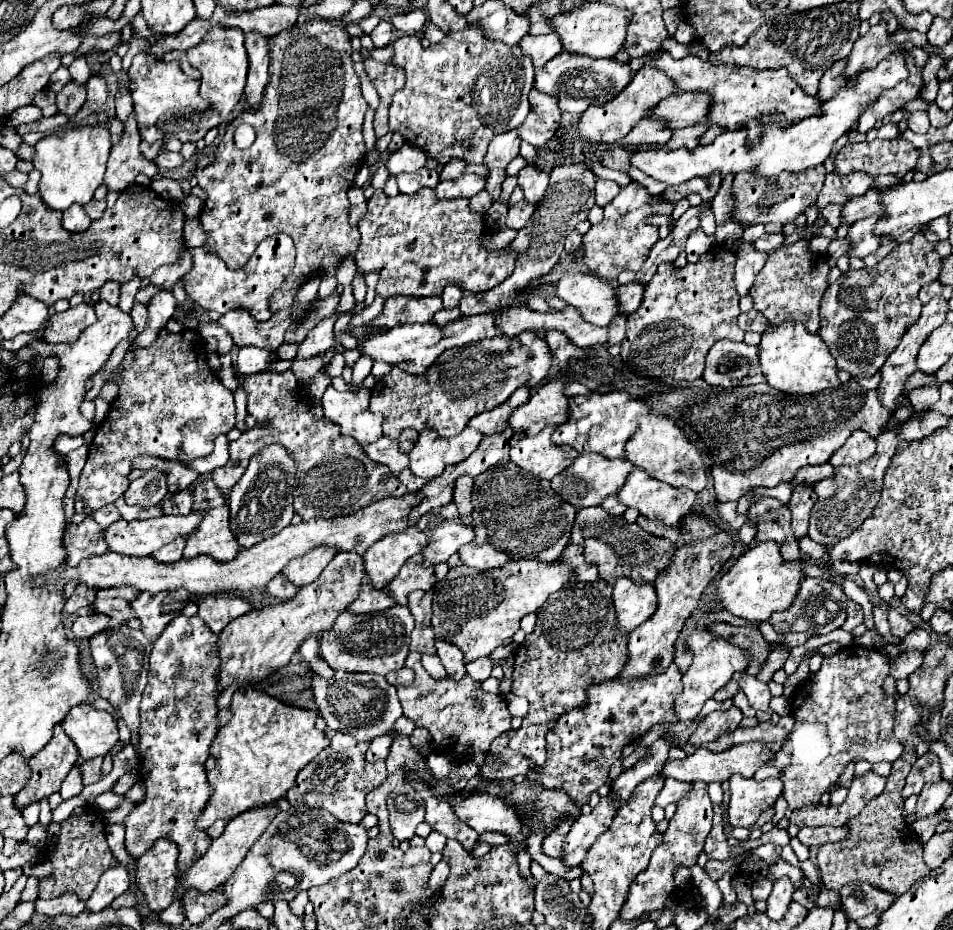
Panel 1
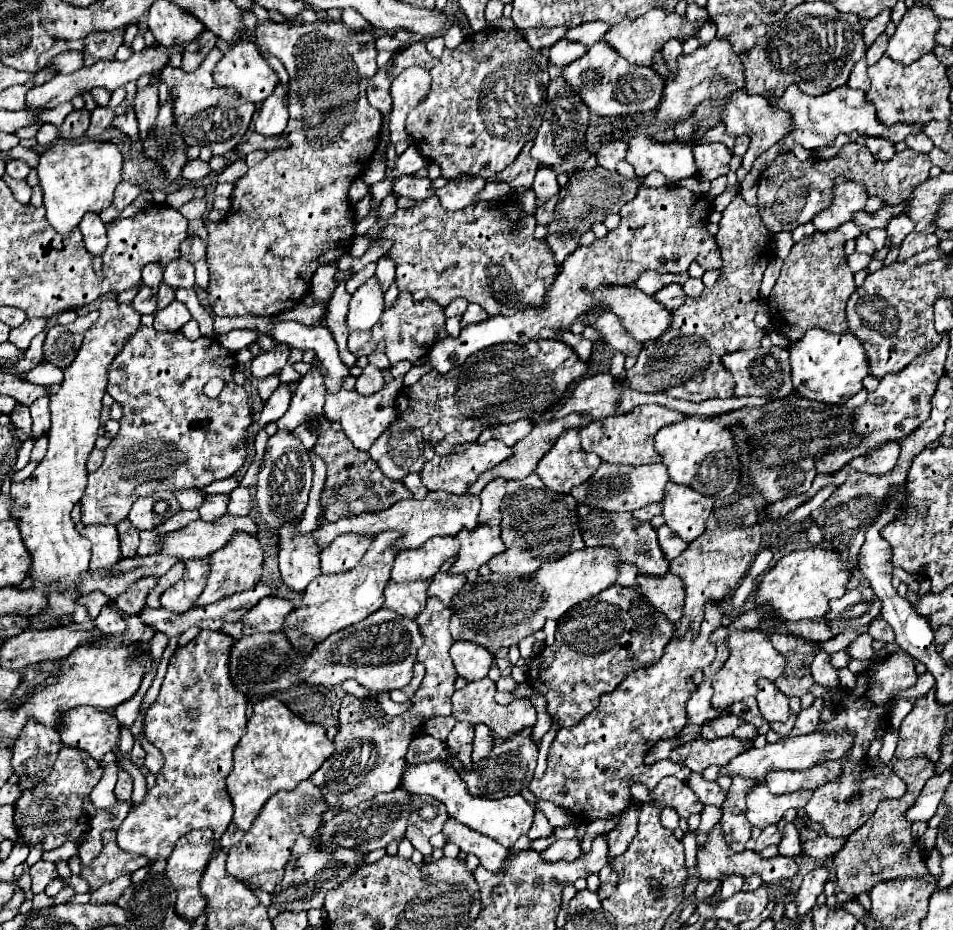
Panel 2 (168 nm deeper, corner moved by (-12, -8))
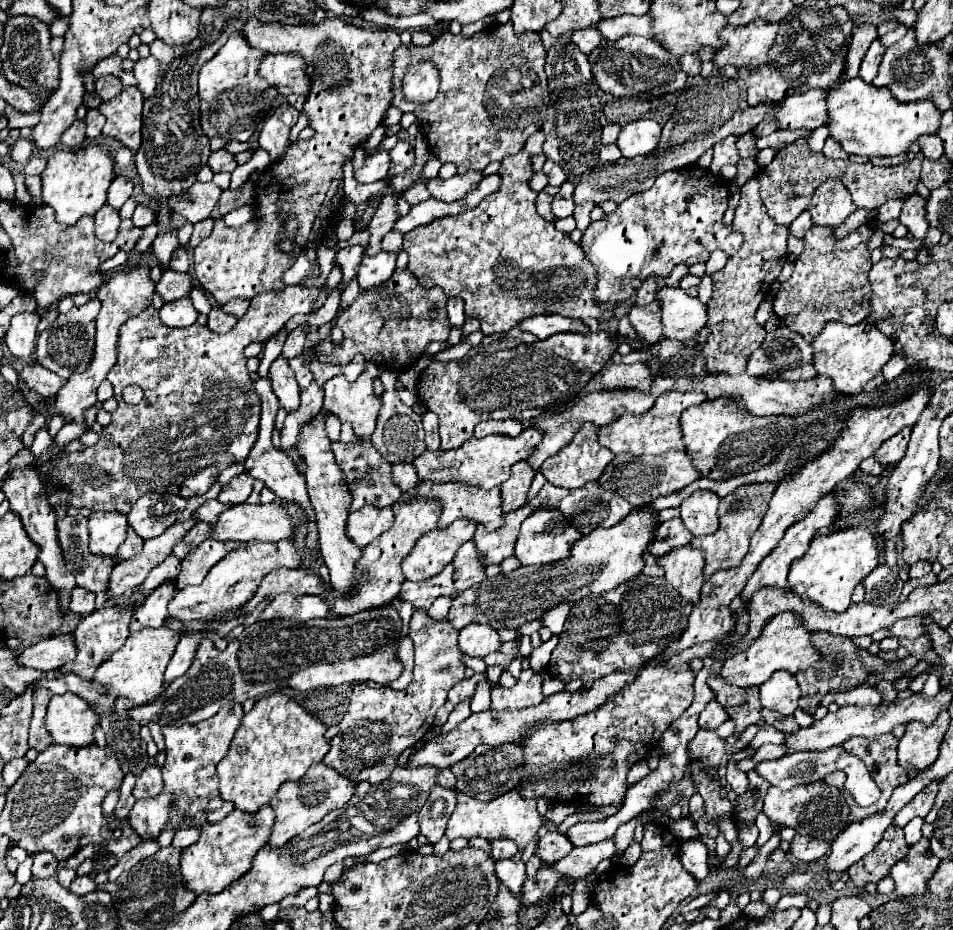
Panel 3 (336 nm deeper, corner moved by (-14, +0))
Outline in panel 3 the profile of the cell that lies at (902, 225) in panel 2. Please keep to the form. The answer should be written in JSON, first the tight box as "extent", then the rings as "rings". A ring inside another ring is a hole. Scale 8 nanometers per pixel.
{"extent":[900,194,928,240],"rings":[[[912,194],[904,200],[902,206],[902,214],[900,214],[900,222],[904,226],[908,226],[910,234],[918,240],[924,240],[928,234],[928,220],[926,220],[926,200],[918,194]]]}

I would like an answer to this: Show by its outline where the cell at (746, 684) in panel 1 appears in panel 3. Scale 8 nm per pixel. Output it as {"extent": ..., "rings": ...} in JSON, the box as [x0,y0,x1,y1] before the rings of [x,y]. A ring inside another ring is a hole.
{"extent":[760,672,800,716],"rings":[[[774,672],[770,680],[760,686],[760,702],[764,708],[776,710],[784,716],[796,712],[800,700],[800,688],[792,674]]]}

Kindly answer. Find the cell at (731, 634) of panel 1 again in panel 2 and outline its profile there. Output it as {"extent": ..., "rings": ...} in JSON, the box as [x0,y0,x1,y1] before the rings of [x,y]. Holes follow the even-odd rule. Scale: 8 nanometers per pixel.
{"extent":[768,634,818,696],"rings":[[[768,634],[768,640],[786,660],[786,672],[776,680],[776,688],[780,688],[786,696],[804,696],[814,684],[810,664],[818,650],[812,642],[804,642],[804,638],[790,634]]]}

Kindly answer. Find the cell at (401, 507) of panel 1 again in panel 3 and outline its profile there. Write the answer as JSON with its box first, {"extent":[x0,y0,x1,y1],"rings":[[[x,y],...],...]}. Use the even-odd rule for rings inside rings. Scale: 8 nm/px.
{"extent":[402,482,504,530],"rings":[[[420,482],[416,488],[412,488],[410,492],[404,492],[402,498],[414,496],[414,494],[422,494],[428,498],[438,498],[442,500],[442,516],[438,522],[438,528],[446,528],[450,526],[454,520],[458,518],[468,518],[474,520],[478,524],[484,524],[486,530],[498,530],[504,524],[504,512],[502,512],[502,498],[500,498],[500,486],[492,488],[492,490],[482,490],[482,488],[474,488],[474,486],[466,486],[462,482],[446,482],[446,484],[434,484],[434,482]]]}

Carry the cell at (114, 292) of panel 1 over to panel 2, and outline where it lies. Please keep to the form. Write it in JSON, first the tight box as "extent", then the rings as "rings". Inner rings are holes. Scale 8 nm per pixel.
{"extent":[132,286,156,314],"rings":[[[140,286],[138,294],[132,300],[132,306],[140,314],[154,314],[154,310],[156,310],[156,296],[152,296],[152,290],[148,286]]]}

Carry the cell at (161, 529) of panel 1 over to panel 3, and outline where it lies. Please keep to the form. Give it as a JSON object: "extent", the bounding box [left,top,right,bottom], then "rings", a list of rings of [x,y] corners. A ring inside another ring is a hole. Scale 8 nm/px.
{"extent":[212,500,294,540],"rings":[[[274,500],[270,504],[236,504],[234,508],[220,514],[220,520],[214,524],[212,538],[216,540],[286,540],[294,534],[294,522],[288,516],[282,502]]]}

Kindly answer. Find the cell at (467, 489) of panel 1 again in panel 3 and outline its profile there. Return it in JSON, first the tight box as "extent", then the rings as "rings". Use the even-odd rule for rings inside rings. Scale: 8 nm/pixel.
{"extent":[502,462,538,512],"rings":[[[518,462],[516,466],[512,466],[512,476],[502,484],[502,510],[504,512],[512,512],[524,506],[536,472],[538,470],[526,462]]]}

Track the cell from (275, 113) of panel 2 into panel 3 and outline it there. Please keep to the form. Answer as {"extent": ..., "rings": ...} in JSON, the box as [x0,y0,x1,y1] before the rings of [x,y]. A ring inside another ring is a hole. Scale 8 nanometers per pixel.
{"extent":[260,104,296,164],"rings":[[[282,104],[280,108],[272,110],[272,114],[264,120],[264,128],[260,132],[260,146],[270,154],[272,164],[280,162],[292,146],[290,130],[296,124],[296,108]]]}

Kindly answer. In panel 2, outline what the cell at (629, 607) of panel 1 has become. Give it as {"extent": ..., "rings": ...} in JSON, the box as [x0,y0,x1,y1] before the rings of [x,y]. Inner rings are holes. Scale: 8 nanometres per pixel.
{"extent":[638,574,684,624],"rings":[[[666,574],[662,578],[654,576],[638,576],[638,588],[642,598],[652,604],[660,614],[668,616],[668,622],[676,624],[682,616],[684,606],[684,586],[678,576]]]}

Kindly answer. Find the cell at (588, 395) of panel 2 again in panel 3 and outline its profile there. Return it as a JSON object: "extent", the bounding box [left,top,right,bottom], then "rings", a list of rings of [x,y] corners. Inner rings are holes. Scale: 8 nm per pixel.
{"extent":[602,362,652,390],"rings":[[[610,362],[602,374],[602,388],[632,388],[632,390],[650,390],[652,372],[648,362],[634,364],[614,364]]]}

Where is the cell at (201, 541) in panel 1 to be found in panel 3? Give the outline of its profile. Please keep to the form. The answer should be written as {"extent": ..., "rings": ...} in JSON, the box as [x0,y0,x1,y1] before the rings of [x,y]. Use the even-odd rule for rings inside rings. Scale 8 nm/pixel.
{"extent":[168,540,302,622],"rings":[[[278,540],[278,542],[248,542],[246,548],[232,550],[222,558],[198,586],[188,586],[186,590],[176,592],[174,600],[168,606],[168,618],[178,622],[210,622],[220,618],[228,612],[240,610],[258,590],[262,578],[278,568],[298,568],[302,566],[302,552],[296,548],[292,540]]]}

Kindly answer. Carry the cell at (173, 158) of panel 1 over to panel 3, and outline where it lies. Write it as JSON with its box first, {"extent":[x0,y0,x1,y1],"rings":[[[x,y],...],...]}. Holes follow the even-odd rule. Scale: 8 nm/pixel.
{"extent":[208,150,238,172],"rings":[[[218,150],[218,152],[212,152],[212,156],[208,160],[208,166],[214,172],[234,172],[234,168],[238,164],[236,164],[234,154],[230,154],[228,150]]]}

